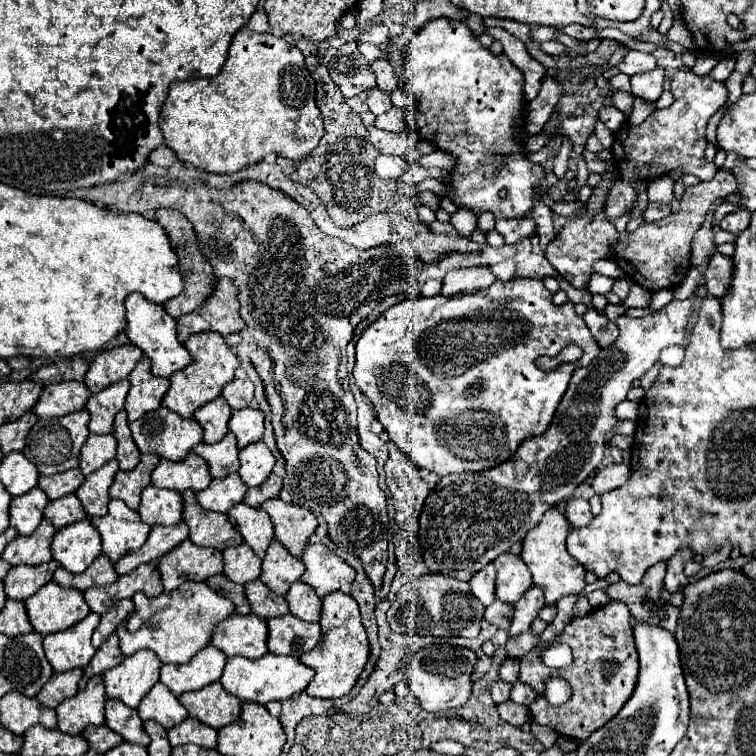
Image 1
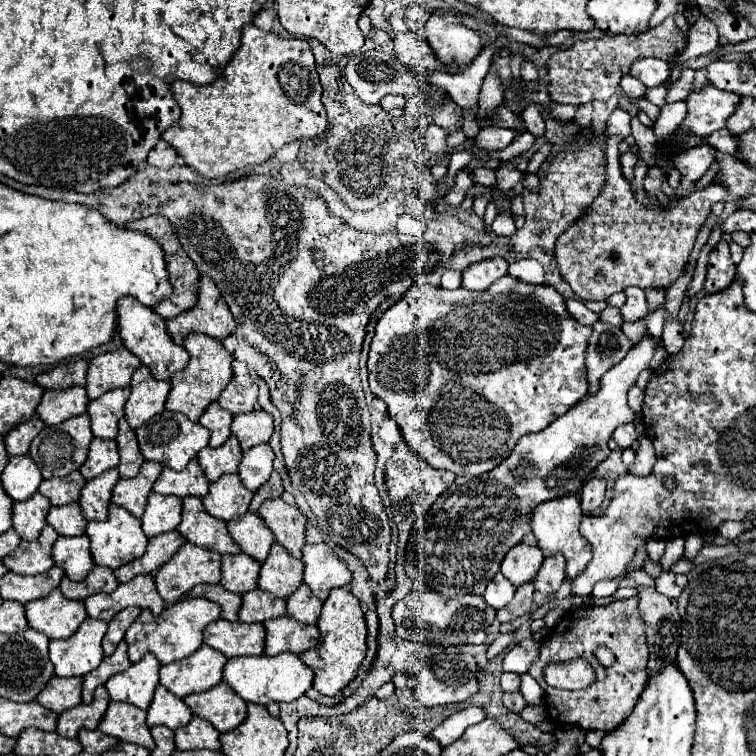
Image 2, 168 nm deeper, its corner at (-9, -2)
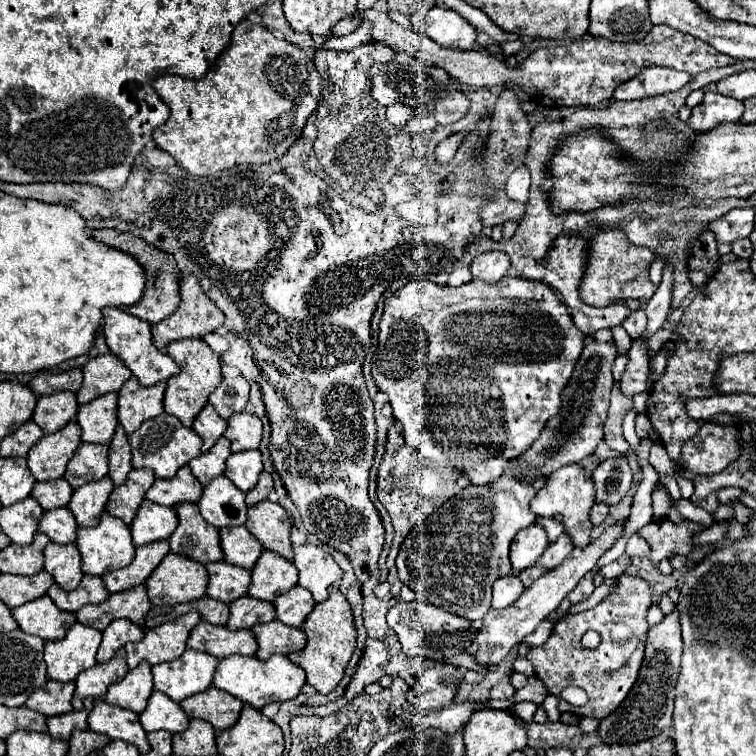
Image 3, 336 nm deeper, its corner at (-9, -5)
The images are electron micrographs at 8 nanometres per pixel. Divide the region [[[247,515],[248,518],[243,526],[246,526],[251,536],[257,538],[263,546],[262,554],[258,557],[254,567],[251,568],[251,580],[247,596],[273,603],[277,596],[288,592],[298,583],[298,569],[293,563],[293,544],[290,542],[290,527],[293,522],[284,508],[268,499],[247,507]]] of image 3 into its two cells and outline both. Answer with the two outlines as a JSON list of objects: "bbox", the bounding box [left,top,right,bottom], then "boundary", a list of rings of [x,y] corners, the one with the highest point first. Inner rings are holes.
[{"bbox":[246,499,293,561],"boundary":[[[264,499],[247,507],[246,526],[253,538],[257,538],[263,549],[276,552],[286,560],[293,561],[293,544],[290,542],[292,521],[289,514],[278,503]]]},{"bbox":[247,549,298,603],"boundary":[[[262,549],[262,554],[251,568],[247,596],[273,603],[277,596],[288,592],[297,583],[298,569],[293,561],[286,560],[276,552]]]}]

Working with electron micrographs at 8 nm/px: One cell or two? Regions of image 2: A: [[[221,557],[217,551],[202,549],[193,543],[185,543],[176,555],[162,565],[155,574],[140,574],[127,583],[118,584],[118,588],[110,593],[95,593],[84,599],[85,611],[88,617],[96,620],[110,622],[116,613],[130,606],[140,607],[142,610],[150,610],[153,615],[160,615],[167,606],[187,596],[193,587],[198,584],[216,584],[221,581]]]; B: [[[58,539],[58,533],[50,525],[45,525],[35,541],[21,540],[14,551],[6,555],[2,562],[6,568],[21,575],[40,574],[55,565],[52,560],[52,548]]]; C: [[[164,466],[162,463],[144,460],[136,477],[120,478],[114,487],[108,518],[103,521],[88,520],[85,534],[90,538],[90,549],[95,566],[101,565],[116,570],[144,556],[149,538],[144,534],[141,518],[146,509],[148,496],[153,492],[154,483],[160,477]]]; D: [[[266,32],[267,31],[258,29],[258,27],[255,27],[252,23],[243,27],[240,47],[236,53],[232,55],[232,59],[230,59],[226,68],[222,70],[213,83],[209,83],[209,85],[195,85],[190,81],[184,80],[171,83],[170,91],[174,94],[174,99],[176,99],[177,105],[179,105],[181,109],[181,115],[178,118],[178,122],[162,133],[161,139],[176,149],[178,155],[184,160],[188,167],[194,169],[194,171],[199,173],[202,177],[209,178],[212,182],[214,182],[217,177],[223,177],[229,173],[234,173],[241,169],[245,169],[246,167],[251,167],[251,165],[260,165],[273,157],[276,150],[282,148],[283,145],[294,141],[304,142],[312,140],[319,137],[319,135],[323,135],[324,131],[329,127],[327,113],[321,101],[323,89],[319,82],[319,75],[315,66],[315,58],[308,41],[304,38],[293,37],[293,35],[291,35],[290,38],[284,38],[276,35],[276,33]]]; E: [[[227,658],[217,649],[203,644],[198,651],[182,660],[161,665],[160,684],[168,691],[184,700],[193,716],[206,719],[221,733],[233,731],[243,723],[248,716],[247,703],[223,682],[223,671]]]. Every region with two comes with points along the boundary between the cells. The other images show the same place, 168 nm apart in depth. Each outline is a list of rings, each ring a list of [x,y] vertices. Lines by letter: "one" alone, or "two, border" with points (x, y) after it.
A: two, border (153, 575), (152, 578), (155, 582), (156, 590), (167, 605)
B: one
C: two, border (111, 504), (124, 506), (140, 518)
D: one
E: two, border (222, 682), (202, 692), (188, 694), (183, 699)

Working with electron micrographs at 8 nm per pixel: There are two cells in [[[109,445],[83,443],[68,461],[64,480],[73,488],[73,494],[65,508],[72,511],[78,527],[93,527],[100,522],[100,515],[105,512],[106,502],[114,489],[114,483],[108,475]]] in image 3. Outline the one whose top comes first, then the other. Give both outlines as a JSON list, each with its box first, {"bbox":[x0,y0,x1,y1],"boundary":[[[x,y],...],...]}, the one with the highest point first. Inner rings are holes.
[{"bbox":[64,443,109,489],"boundary":[[[83,443],[68,461],[64,480],[73,489],[108,475],[109,445]]]},{"bbox":[65,476,114,527],"boundary":[[[104,476],[100,480],[94,480],[73,489],[72,497],[65,508],[72,511],[78,527],[97,526],[114,488],[114,483],[109,476]]]}]

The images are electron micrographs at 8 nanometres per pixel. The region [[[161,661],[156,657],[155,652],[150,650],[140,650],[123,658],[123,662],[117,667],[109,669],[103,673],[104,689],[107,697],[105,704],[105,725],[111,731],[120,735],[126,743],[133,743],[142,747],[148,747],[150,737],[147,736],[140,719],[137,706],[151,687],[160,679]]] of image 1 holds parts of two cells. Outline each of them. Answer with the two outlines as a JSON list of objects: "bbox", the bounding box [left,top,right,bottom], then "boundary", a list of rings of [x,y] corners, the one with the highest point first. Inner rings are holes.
[{"bbox":[103,650,161,708],"boundary":[[[140,650],[123,658],[117,667],[103,673],[106,697],[137,708],[151,687],[160,679],[161,661],[155,652]]]},{"bbox":[105,699,150,747],"boundary":[[[109,699],[105,704],[105,725],[120,735],[126,743],[148,747],[150,737],[147,736],[137,709],[127,707],[123,701]]]}]

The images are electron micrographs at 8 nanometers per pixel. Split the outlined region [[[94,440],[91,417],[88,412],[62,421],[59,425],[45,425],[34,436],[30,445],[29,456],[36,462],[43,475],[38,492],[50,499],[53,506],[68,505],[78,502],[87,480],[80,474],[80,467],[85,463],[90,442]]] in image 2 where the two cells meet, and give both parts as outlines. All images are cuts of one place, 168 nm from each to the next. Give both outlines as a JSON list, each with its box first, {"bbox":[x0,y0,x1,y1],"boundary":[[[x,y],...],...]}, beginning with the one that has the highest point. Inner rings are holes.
[{"bbox":[29,412,94,479],"boundary":[[[86,412],[62,421],[59,425],[45,425],[42,431],[34,436],[29,456],[40,468],[43,479],[64,477],[72,471],[78,471],[85,463],[92,440],[94,440],[94,435],[91,428],[91,417]]]},{"bbox":[38,470,87,506],"boundary":[[[80,470],[72,471],[64,477],[43,479],[38,486],[38,492],[48,497],[53,506],[68,505],[80,500],[86,483],[87,480],[80,474]]]}]

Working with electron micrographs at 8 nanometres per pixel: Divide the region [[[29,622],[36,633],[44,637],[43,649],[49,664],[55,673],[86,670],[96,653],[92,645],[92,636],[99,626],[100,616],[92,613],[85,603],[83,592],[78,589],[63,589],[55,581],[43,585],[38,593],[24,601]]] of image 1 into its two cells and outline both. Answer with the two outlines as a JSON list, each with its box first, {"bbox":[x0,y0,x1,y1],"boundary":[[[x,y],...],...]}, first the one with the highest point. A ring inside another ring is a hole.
[{"bbox":[24,581,90,637],"boundary":[[[55,581],[43,585],[38,593],[24,601],[24,605],[34,632],[43,637],[64,631],[90,612],[82,591],[63,589]]]},{"bbox":[43,612,100,673],"boundary":[[[89,612],[79,623],[44,637],[43,649],[55,673],[86,670],[96,653],[92,636],[99,622],[100,616]]]}]

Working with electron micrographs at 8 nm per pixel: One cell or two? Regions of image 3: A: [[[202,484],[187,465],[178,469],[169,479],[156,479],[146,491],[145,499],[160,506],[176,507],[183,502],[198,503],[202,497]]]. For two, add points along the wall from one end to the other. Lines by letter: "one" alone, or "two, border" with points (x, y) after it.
A: one

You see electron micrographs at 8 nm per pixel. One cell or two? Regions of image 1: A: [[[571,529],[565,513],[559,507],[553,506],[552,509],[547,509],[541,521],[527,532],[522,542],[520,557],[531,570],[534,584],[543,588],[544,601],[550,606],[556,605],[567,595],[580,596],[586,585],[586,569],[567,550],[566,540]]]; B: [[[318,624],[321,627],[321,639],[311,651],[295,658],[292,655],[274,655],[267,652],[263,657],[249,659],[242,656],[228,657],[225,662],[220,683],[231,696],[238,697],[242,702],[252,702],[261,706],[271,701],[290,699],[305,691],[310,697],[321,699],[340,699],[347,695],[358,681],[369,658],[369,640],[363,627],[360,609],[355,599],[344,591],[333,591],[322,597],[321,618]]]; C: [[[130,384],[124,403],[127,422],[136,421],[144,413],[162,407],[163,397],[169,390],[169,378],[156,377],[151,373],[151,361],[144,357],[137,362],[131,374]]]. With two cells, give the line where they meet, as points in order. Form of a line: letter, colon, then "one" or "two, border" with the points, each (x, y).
A: one
B: two, border (298, 659), (313, 670), (313, 676), (304, 688), (305, 690)
C: one

